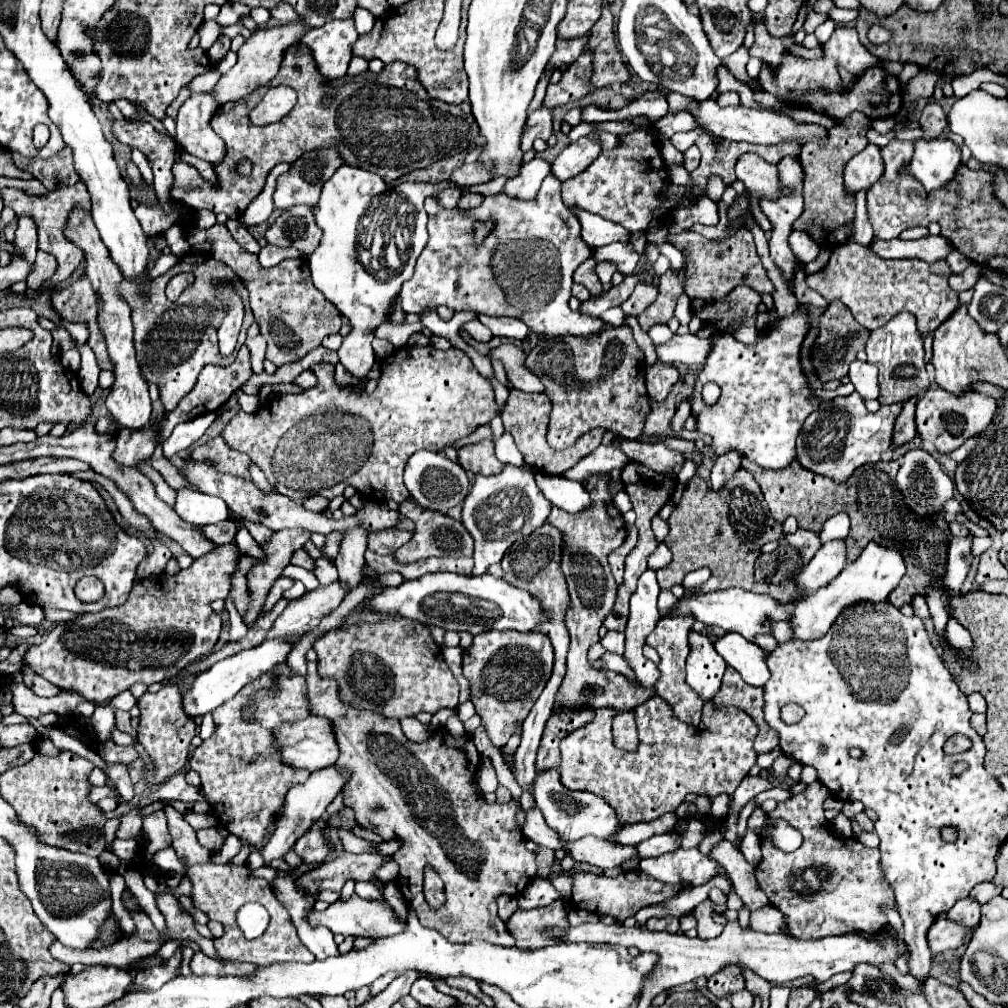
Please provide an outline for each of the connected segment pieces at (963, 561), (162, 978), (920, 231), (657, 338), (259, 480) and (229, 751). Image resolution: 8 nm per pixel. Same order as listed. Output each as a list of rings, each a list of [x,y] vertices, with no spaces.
[[[972,534],[968,538],[952,538],[950,550],[948,550],[948,564],[946,564],[946,574],[944,574],[944,586],[948,594],[960,592],[960,586],[970,570],[970,542]]]
[[[179,945],[174,955],[165,962],[154,967],[150,970],[143,970],[139,972],[135,978],[134,984],[137,986],[144,986],[146,990],[158,990],[162,988],[170,978],[177,976],[177,970],[180,967],[182,960],[181,946]]]
[[[913,227],[904,230],[899,238],[902,240],[915,240],[930,235],[927,227]]]
[[[656,324],[654,328],[650,328],[648,336],[652,338],[652,342],[654,342],[654,344],[662,344],[662,342],[670,340],[674,334],[670,332],[670,328],[668,328],[666,324]]]
[[[251,463],[249,466],[249,472],[254,483],[264,492],[264,494],[277,493],[276,490],[269,484],[265,478],[262,470],[255,464]]]
[[[262,674],[258,680],[244,686],[230,702],[224,702],[218,710],[214,710],[212,718],[216,730],[208,740],[202,742],[202,746],[192,752],[190,758],[190,768],[194,768],[202,778],[202,790],[208,798],[208,804],[218,812],[222,804],[222,824],[230,834],[248,838],[252,845],[263,839],[266,828],[274,820],[274,814],[284,804],[284,794],[292,786],[306,782],[310,776],[308,770],[294,770],[292,766],[274,762],[274,738],[270,738],[270,730],[242,722],[242,708],[252,702],[252,696],[258,690],[272,686],[272,674]]]

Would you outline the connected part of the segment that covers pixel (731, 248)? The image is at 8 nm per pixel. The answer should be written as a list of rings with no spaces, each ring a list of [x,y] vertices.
[[[742,228],[736,236],[726,240],[706,240],[696,232],[682,232],[682,234],[668,234],[667,241],[676,246],[680,252],[688,252],[686,260],[686,282],[684,290],[692,298],[724,298],[734,286],[750,286],[756,292],[772,292],[772,282],[766,276],[766,270],[756,256],[756,246],[752,234]]]

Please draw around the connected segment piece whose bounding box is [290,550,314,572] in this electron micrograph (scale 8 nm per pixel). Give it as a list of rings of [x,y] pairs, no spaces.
[[[296,550],[294,556],[292,556],[292,562],[290,564],[296,564],[296,566],[302,566],[306,570],[314,570],[314,560],[304,552],[304,550]]]

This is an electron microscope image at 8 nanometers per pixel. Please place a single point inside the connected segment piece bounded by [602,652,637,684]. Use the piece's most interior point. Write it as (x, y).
(615, 662)

